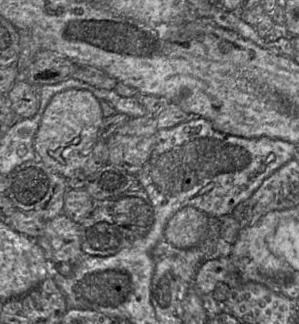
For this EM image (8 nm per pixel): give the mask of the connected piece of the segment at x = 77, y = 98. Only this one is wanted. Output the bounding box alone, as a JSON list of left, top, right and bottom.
[34,89,103,178]

